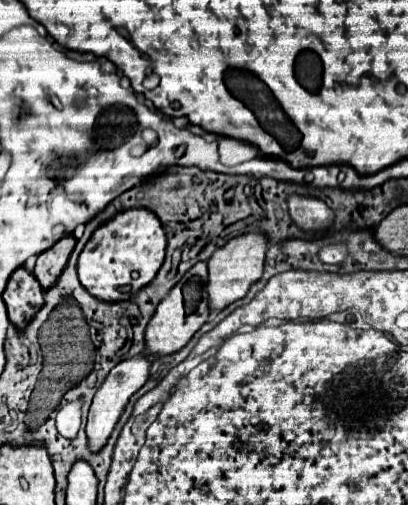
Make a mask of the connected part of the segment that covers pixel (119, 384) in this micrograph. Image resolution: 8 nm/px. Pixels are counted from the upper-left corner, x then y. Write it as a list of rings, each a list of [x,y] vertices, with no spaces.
[[[135,355],[135,357],[129,357],[129,359],[123,359],[119,361],[111,371],[109,375],[105,377],[105,381],[101,383],[101,387],[97,389],[95,397],[93,397],[93,403],[89,407],[89,421],[87,421],[87,437],[89,437],[89,447],[91,451],[99,451],[105,441],[109,439],[117,419],[121,417],[127,401],[131,399],[131,395],[135,391],[139,391],[147,379],[149,379],[149,369],[151,369],[151,361],[147,359],[147,355]]]

